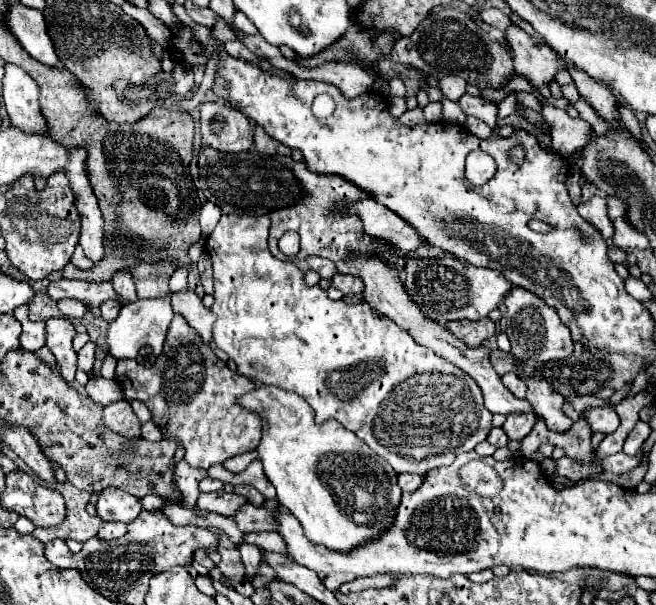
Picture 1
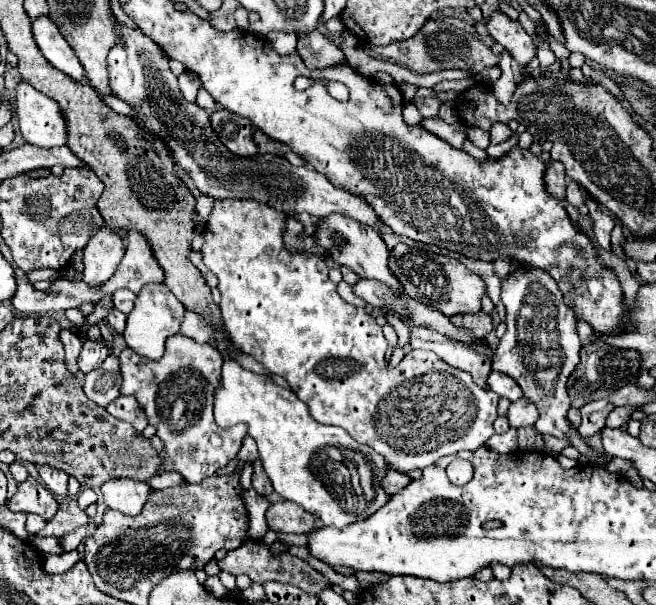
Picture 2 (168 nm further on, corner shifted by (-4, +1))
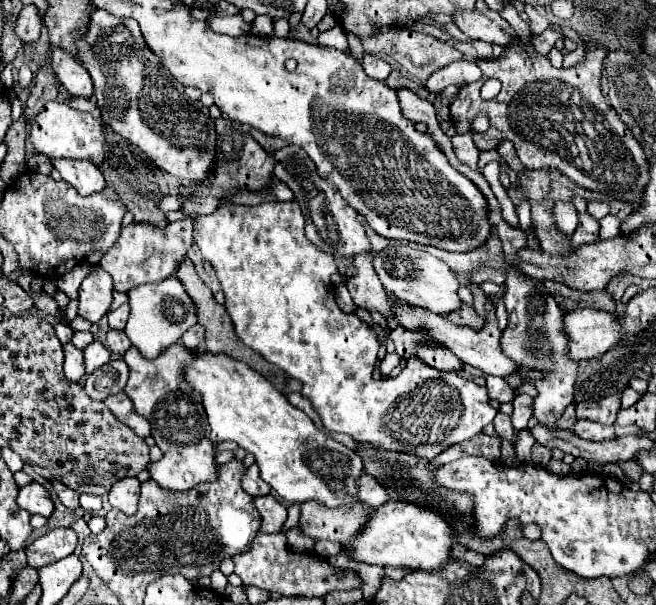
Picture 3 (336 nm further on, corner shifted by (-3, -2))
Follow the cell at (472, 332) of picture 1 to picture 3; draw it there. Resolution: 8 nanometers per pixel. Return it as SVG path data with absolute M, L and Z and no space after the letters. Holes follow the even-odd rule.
M461 303L461 307L453 313L445 315L447 321L451 321L453 325L463 325L463 327L471 327L471 329L481 329L483 327L483 317L475 313L475 309L467 303Z

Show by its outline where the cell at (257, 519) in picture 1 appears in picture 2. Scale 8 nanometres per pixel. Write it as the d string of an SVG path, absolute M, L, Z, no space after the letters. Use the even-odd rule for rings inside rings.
M278 502L272 504L266 512L266 524L274 532L292 532L292 534L306 534L308 530L318 528L312 522L312 516L306 510L300 510L294 502Z

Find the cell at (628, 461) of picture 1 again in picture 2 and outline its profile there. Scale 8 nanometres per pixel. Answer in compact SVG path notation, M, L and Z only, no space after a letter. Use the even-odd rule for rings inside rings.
M514 270L510 278L502 282L502 304L506 306L508 330L494 350L492 370L512 376L520 384L524 396L536 404L540 418L534 428L540 434L566 438L570 446L588 458L588 464L606 466L606 454L598 454L590 448L566 418L570 410L566 378L580 360L578 352L582 344L576 334L576 314L564 304L558 284L542 270Z

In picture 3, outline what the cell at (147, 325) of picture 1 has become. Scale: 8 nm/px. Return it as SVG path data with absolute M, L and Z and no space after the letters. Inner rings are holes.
M167 277L151 285L139 285L131 289L127 295L131 313L125 325L125 333L131 339L131 343L143 353L143 357L157 357L169 345L177 343L181 335L197 323L197 309L191 297L187 297L187 291L177 277Z

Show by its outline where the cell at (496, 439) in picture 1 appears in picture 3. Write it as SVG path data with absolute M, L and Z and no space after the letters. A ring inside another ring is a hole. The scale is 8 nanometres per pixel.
M497 413L495 419L493 419L493 425L495 425L497 435L499 435L501 439L513 441L513 437L515 437L515 429L513 429L513 425L511 425L509 415L505 415L505 413Z

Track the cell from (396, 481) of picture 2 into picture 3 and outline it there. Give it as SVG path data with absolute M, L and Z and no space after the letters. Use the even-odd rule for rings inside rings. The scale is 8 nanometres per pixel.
M361 475L357 479L357 499L371 505L371 507L379 507L387 501L387 493L373 477Z

